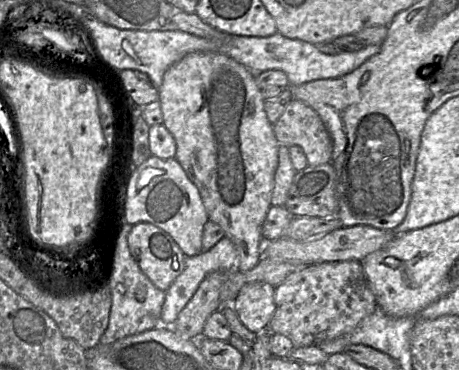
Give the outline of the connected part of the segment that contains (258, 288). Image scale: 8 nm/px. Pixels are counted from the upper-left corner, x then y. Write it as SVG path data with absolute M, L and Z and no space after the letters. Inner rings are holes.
M256 282L245 285L231 303L242 324L253 333L262 333L275 312L275 287Z

